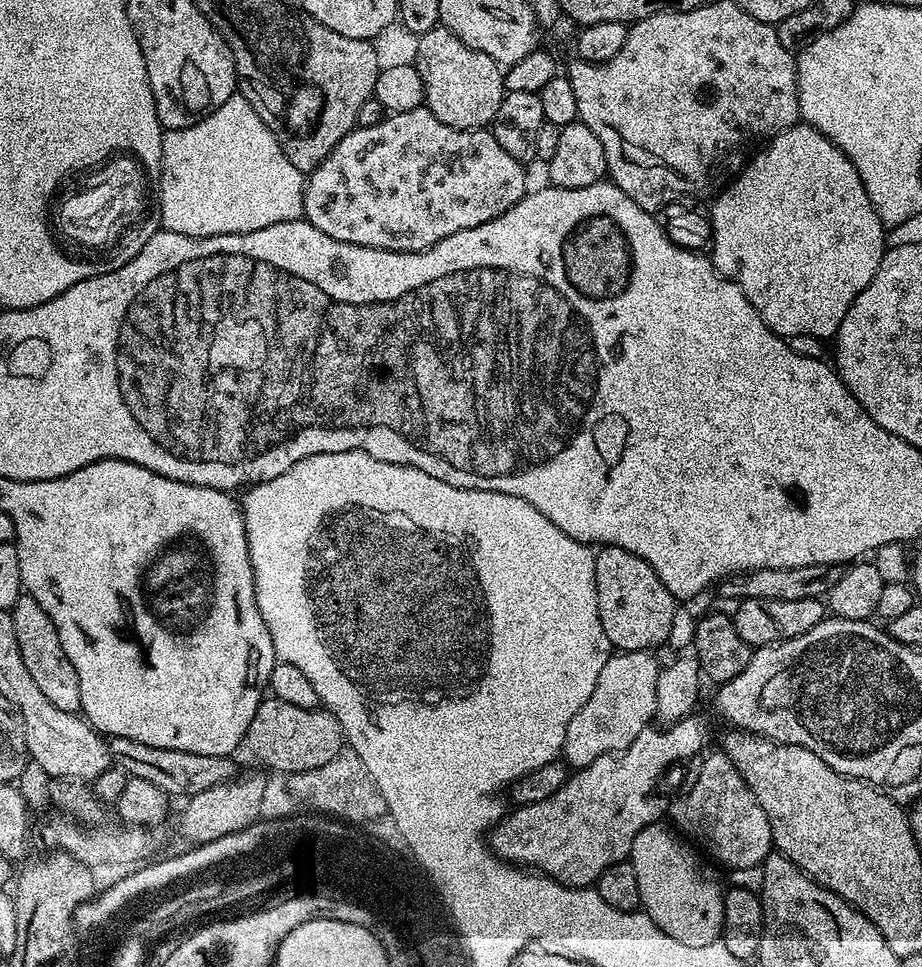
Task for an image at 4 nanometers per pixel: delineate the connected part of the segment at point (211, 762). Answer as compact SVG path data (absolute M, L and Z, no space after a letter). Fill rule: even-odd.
M117 736L111 737L107 745L115 767L126 770L130 778L142 778L142 782L151 782L170 798L176 798L176 796L187 798L194 794L202 794L202 790L210 790L210 786L218 786L227 780L235 780L238 775L235 759L232 756L211 756L210 754L190 754L186 750L166 750L158 746L146 746L142 742L134 742L134 738L118 738Z

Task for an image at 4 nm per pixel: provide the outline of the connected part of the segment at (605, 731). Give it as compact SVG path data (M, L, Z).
M651 651L622 652L609 655L606 666L602 666L602 674L598 674L598 683L594 686L594 694L570 718L570 726L566 726L566 742L562 753L563 759L573 769L579 770L590 766L594 758L602 758L602 754L621 752L642 734L644 728L653 723L657 715L656 698L658 696L658 674L661 665Z

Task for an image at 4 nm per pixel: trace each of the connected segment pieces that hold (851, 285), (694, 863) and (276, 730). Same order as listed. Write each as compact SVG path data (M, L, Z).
M797 122L792 127L779 132L767 141L739 169L738 175L711 201L710 215L712 218L712 239L710 241L710 259L712 265L716 267L717 273L727 276L734 281L742 290L742 294L758 310L758 314L768 323L768 328L777 336L793 338L792 336L813 336L816 340L824 340L835 337L840 329L842 318L846 318L846 310L870 286L870 278L878 270L886 251L884 244L885 224L878 218L874 206L870 202L870 194L866 194L866 186L862 186L862 178L858 178L858 170L854 170L854 162L834 142L822 135L818 130L814 130L808 124Z
M657 822L646 826L638 834L638 838L634 838L630 861L638 880L639 907L659 928L670 934L670 938L682 942L682 946L710 946L721 939L724 930L725 885L720 885L704 869L703 862L696 857L697 849L687 839L677 835L667 823L665 824Z
M275 698L261 699L254 718L250 718L246 737L246 748L265 764L263 767L283 774L318 770L318 766L326 766L330 758L339 754L345 744L345 734L331 712L323 707L302 710L302 706L290 706L290 702Z

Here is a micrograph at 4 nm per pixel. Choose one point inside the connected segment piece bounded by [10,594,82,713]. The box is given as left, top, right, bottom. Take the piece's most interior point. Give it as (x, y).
(42, 654)

